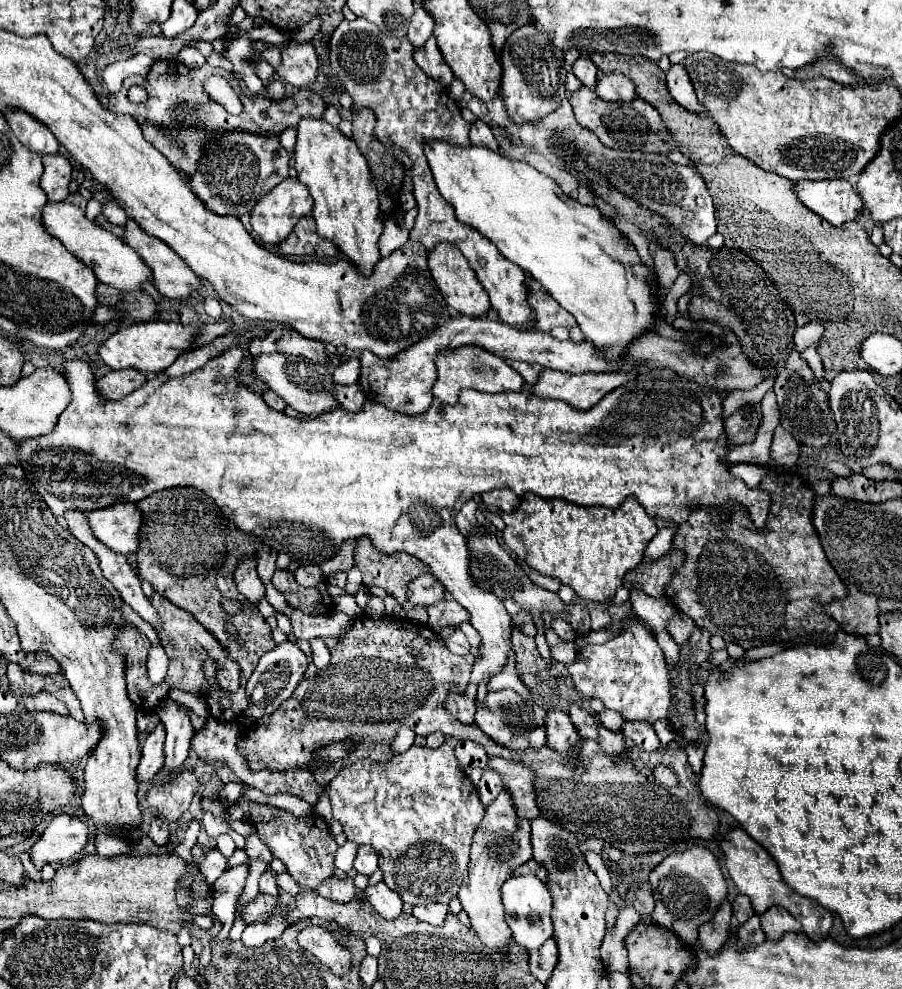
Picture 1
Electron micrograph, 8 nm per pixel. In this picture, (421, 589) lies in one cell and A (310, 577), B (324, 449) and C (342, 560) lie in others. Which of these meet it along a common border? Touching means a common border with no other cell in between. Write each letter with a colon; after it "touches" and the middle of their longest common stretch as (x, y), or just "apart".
A: apart
B: touches (440, 581)
C: apart

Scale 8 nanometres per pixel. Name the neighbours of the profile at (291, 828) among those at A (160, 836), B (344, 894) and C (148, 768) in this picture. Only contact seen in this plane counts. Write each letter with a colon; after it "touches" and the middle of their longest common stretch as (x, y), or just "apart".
A: apart
B: touches (328, 878)
C: apart

